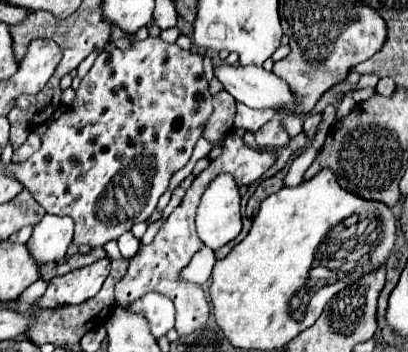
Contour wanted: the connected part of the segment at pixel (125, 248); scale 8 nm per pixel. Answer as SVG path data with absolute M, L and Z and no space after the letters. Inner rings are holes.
M124 232L118 238L118 248L120 248L120 254L124 258L134 258L138 254L138 250L140 250L140 240L132 232Z

